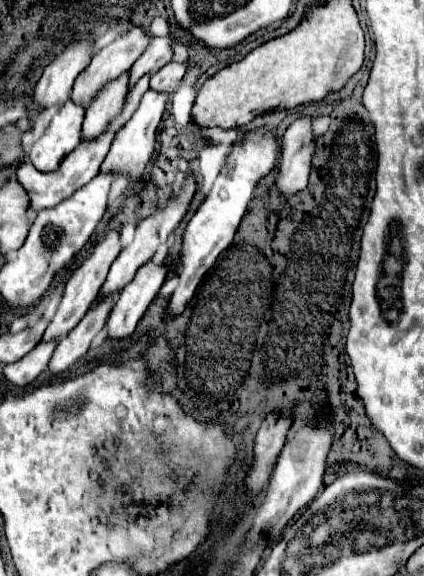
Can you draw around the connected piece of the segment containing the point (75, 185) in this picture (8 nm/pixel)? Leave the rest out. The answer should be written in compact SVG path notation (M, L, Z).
M152 74L142 76L142 78L134 84L134 88L128 92L126 102L124 102L124 108L122 108L120 116L116 116L116 120L110 124L108 132L102 132L100 136L96 136L96 140L84 140L84 138L82 138L80 144L70 152L70 156L66 156L66 158L62 160L62 164L60 164L60 168L58 168L56 172L40 172L40 170L32 168L30 162L22 164L22 166L16 170L18 182L20 182L20 184L24 186L24 190L30 194L30 208L34 208L34 210L52 208L52 206L56 206L58 202L66 200L68 196L72 196L72 192L76 192L80 186L88 184L88 180L92 180L92 176L98 174L98 168L100 168L102 160L106 158L106 154L108 154L108 150L110 150L110 144L112 144L116 132L124 126L124 120L128 120L128 116L132 116L132 112L136 112L136 104L140 102L142 94L148 90L150 76L152 76Z

